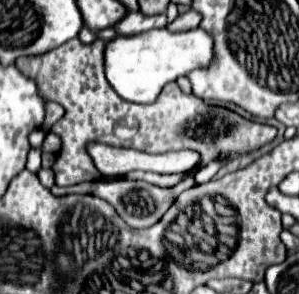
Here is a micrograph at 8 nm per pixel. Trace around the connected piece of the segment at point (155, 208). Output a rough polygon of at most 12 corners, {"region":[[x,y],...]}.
{"region":[[189,175],[163,189],[145,181],[99,179],[65,187],[109,201],[135,229],[155,225],[181,191]]}

